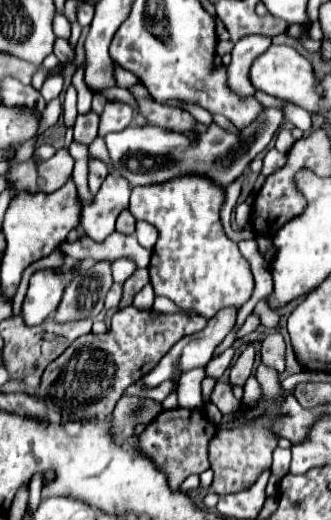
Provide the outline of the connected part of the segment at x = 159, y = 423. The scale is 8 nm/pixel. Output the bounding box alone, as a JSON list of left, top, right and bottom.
[138,408,216,490]

